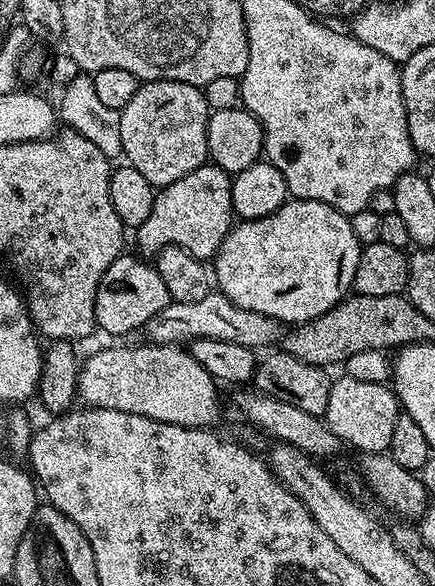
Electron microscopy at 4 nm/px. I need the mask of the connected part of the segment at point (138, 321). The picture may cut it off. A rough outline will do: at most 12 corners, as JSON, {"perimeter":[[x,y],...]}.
{"perimeter":[[121,254],[97,286],[95,323],[111,336],[142,329],[172,303],[138,255]]}

